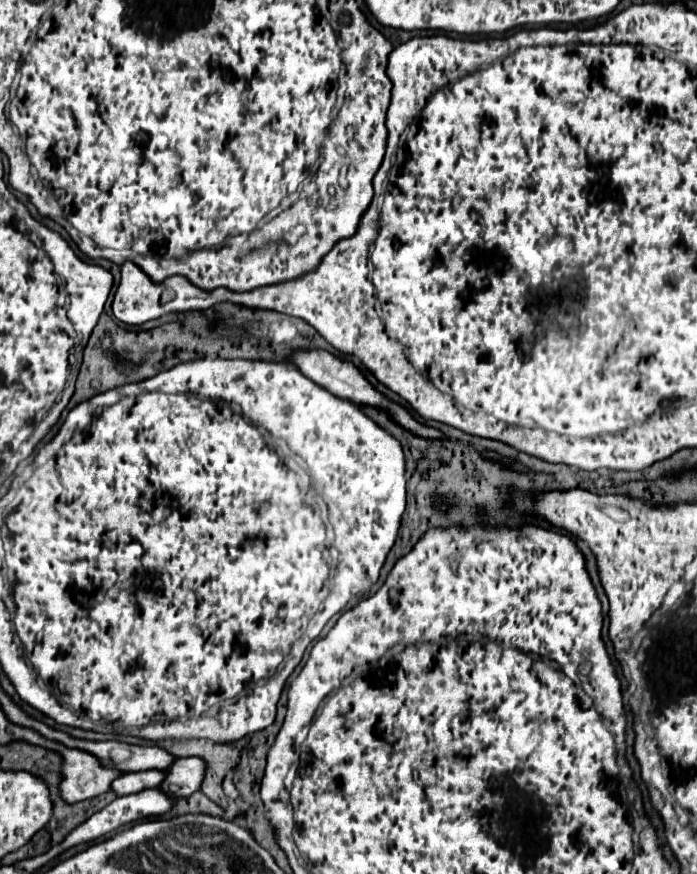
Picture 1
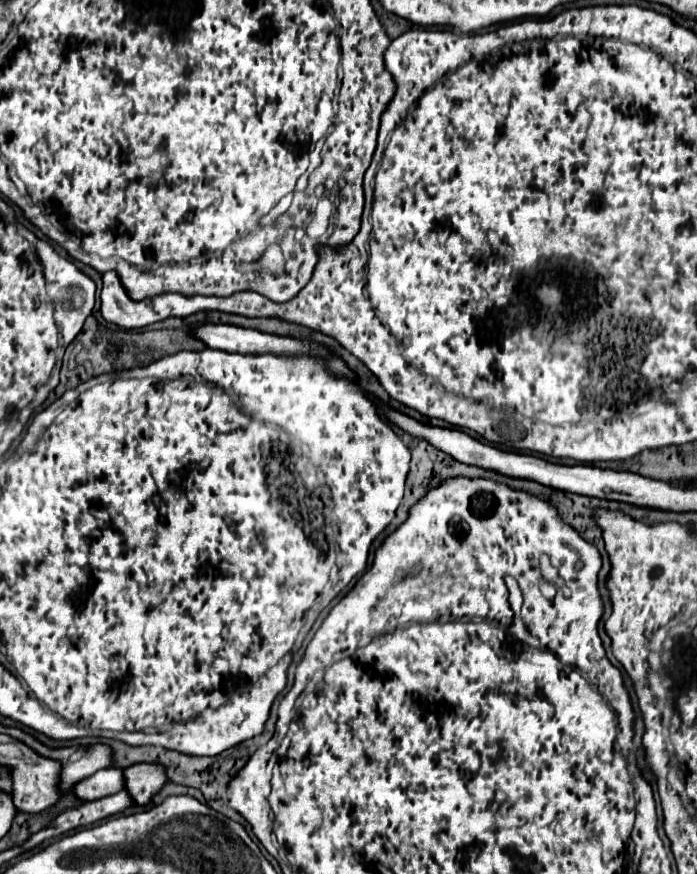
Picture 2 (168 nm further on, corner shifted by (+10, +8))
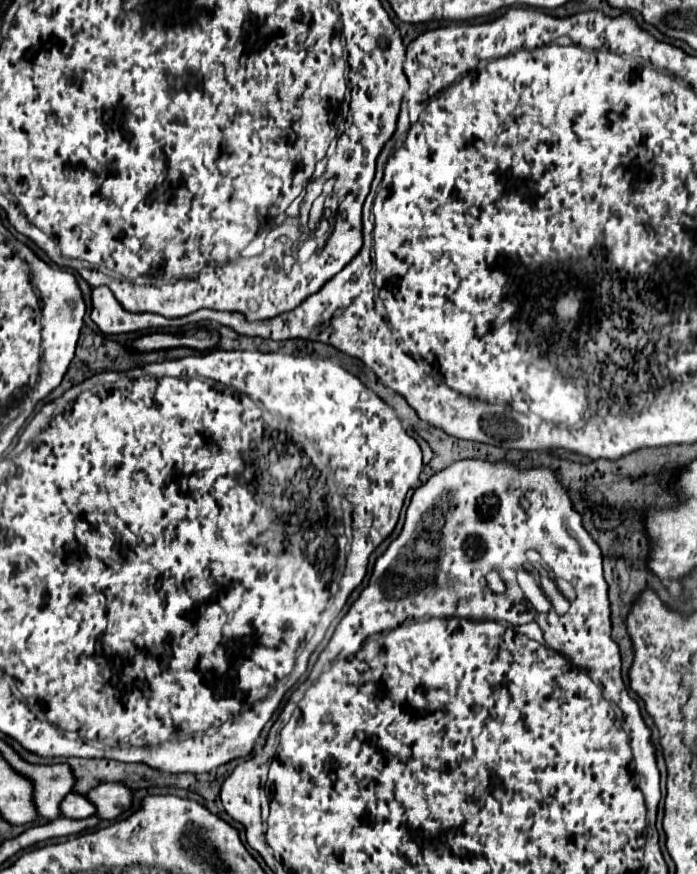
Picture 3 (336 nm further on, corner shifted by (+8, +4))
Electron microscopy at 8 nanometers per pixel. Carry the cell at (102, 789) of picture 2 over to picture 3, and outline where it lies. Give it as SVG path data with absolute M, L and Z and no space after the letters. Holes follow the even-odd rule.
M70 792L64 800L62 800L62 810L60 814L64 818L72 818L72 820L82 820L82 818L90 818L90 814L94 814L94 806L86 800L86 796L82 794L74 794Z

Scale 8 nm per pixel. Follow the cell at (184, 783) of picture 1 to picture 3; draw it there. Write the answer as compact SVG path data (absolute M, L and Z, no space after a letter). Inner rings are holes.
M110 782L110 784L96 786L94 790L90 790L86 794L86 798L90 798L90 802L96 806L98 818L102 818L102 820L114 820L122 812L128 810L128 804L132 800L132 792L124 784Z

